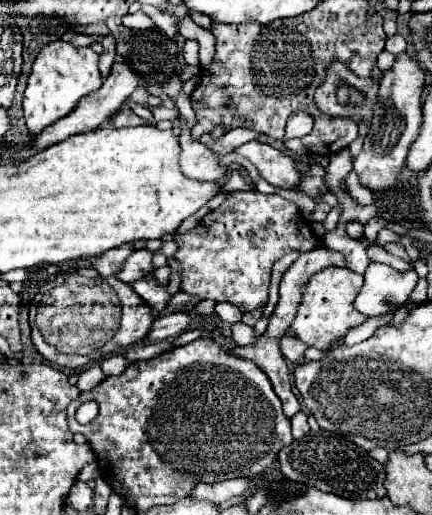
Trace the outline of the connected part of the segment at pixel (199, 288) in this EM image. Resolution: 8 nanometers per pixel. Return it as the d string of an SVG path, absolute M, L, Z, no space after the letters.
M230 192L228 198L208 212L196 228L172 232L178 244L176 260L182 266L180 290L198 300L228 302L242 312L256 312L268 304L268 286L272 264L290 250L308 252L320 246L320 238L298 212L298 208L280 194Z

